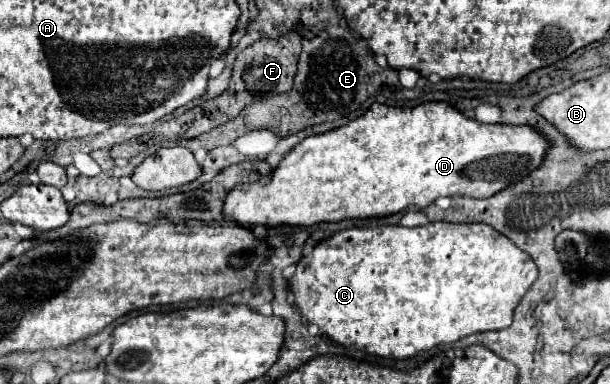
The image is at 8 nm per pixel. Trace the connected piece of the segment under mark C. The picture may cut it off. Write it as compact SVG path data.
M433 222L419 228L401 228L401 226L379 226L379 228L367 228L367 230L341 230L333 236L317 242L311 250L303 252L301 260L295 266L295 274L287 278L289 290L293 294L293 304L299 308L301 316L307 324L319 326L319 330L331 338L335 344L347 348L347 350L361 350L367 354L375 354L381 358L411 358L421 350L429 350L441 344L453 344L463 336L487 332L487 330L503 330L513 320L513 310L519 304L521 296L527 292L527 288L537 278L537 266L531 260L529 254L519 250L509 238L499 234L495 228L487 224L449 224L449 222Z

